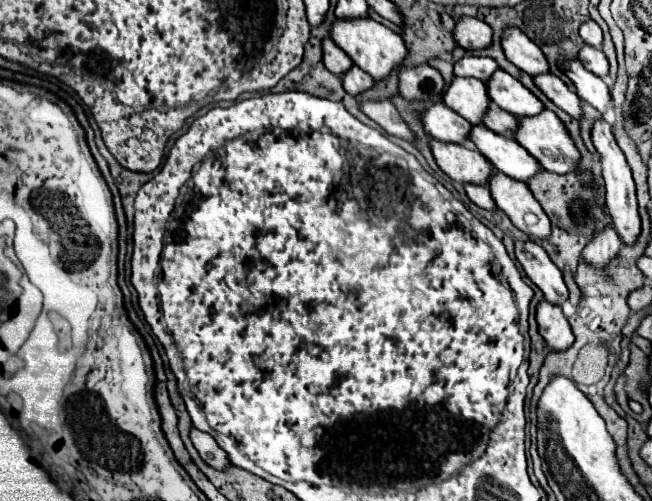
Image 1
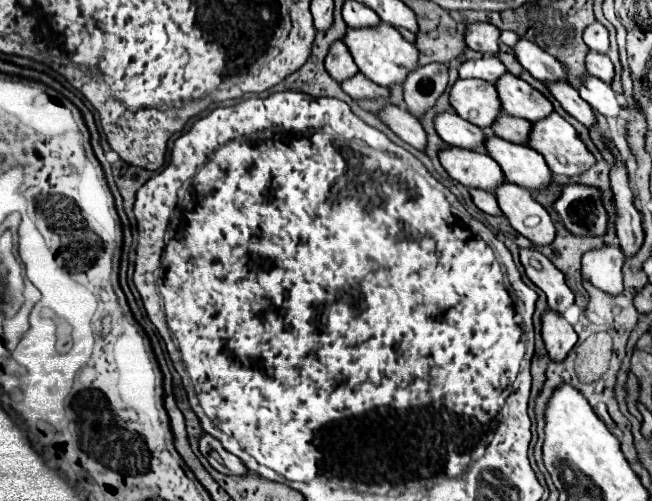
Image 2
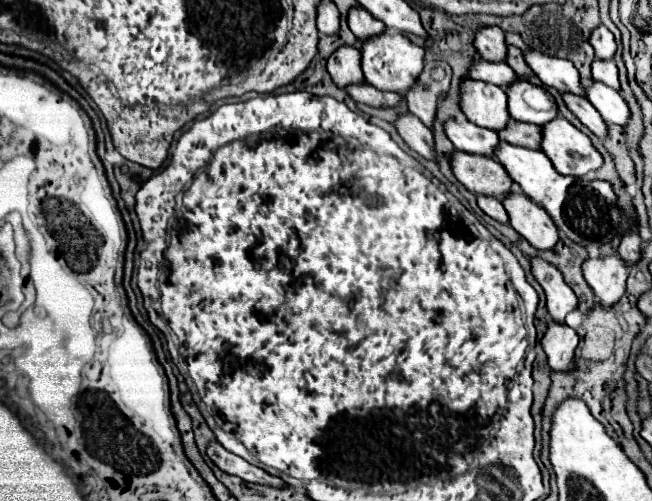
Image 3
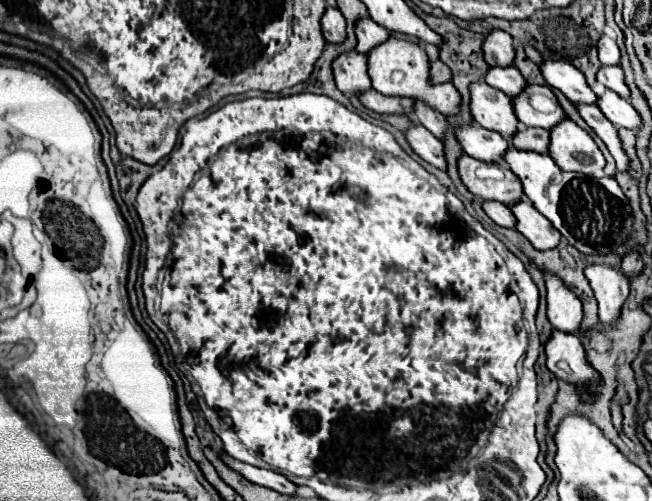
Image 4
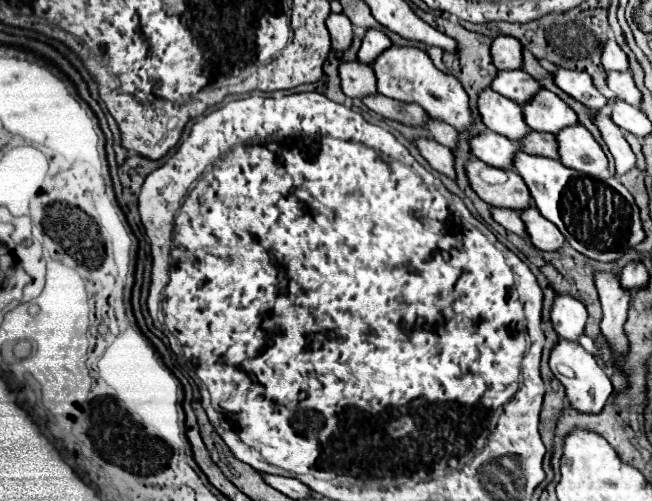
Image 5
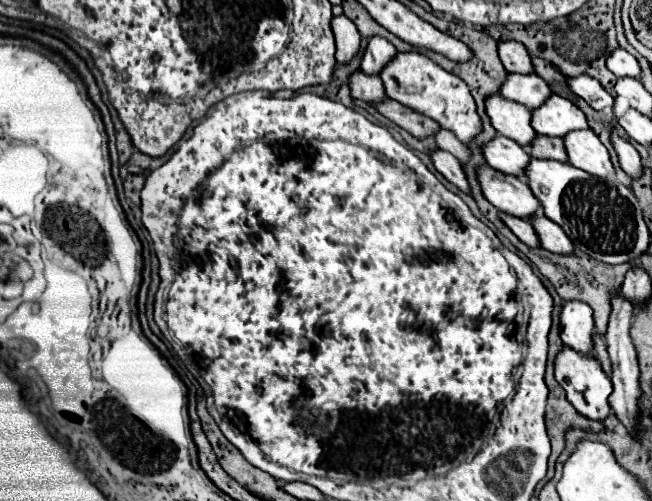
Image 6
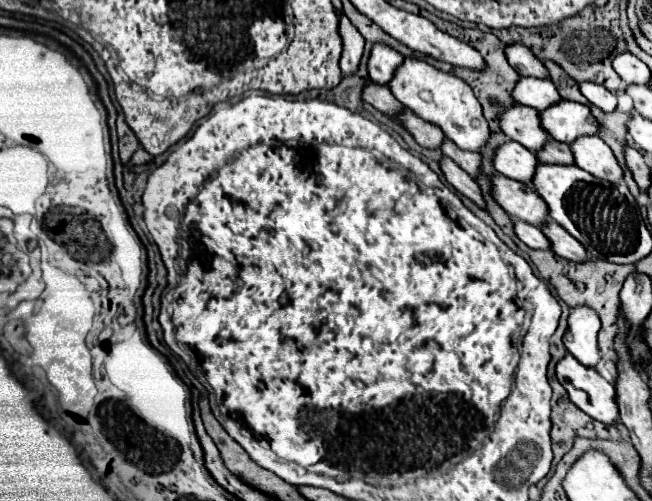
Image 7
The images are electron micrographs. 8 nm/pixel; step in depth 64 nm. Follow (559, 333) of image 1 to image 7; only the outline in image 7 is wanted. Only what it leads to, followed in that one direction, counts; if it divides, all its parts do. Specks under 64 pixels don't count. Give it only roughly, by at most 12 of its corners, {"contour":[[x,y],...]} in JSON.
{"contour":[[570,352],[556,378],[590,418],[614,424],[614,384]]}

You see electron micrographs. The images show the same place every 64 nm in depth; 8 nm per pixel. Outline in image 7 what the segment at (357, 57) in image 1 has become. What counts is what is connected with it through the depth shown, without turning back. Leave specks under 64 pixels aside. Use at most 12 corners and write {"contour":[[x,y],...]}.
{"contour":[[404,58],[388,88],[478,152],[490,130],[472,88],[418,58]]}

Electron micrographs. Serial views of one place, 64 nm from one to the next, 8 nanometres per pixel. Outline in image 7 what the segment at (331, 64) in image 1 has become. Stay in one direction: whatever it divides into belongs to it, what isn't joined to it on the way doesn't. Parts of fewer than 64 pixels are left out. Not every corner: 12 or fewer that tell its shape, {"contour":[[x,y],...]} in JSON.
{"contour":[[368,82],[362,100],[386,116],[400,112],[400,102],[384,84]]}

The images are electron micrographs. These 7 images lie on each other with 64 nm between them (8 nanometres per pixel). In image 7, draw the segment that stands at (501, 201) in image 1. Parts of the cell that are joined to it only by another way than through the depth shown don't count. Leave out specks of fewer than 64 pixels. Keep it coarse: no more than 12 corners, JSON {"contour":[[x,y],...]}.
{"contour":[[546,220],[540,230],[552,240],[552,252],[574,262],[586,250],[560,224]]}

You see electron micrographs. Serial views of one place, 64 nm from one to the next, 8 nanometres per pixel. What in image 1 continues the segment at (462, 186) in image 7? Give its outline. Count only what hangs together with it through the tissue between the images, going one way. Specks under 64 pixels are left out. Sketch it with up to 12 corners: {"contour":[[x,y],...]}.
{"contour":[[388,100],[362,102],[360,110],[388,134],[412,140]]}

